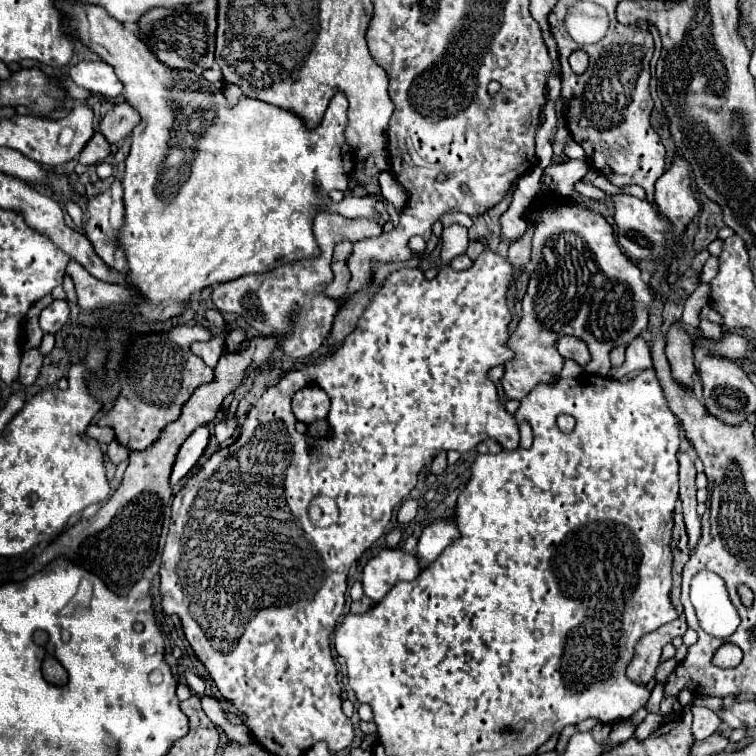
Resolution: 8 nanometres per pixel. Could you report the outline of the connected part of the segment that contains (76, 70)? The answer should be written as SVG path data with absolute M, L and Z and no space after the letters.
M81 61L69 69L69 77L79 85L93 93L105 97L119 97L121 95L121 81L113 73L113 67L105 61Z

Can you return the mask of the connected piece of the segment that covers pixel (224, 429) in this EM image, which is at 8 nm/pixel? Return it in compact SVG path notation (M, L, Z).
M227 419L227 421L221 421L215 425L215 439L219 443L231 439L235 435L235 427L237 427L237 421L235 419Z

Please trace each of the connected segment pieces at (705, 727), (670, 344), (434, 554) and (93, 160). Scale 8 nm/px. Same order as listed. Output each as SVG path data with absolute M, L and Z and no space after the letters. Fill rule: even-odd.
M693 707L693 735L695 739L707 739L721 729L721 717L707 707Z
M681 323L671 325L669 333L667 333L667 345L665 345L665 353L667 353L667 361L671 365L671 375L673 379L693 391L695 389L695 381L693 375L697 373L695 367L695 355L693 355L693 339L689 337L689 333L681 327Z
M437 521L429 527L423 529L421 537L419 537L419 543L417 543L417 559L423 563L423 565L429 565L433 563L445 547L449 547L455 539L459 537L459 531L453 523L449 521Z
M95 133L91 141L85 145L85 149L79 153L79 161L83 165L97 165L111 153L111 145L105 141L101 133Z

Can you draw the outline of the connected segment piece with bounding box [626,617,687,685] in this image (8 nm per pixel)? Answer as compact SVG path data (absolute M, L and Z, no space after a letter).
M681 617L657 629L655 633L643 637L641 643L637 643L635 657L626 670L628 678L636 683L647 685L655 677L659 657L661 657L661 647L671 643L673 637L683 635L685 631L687 631L687 623Z

